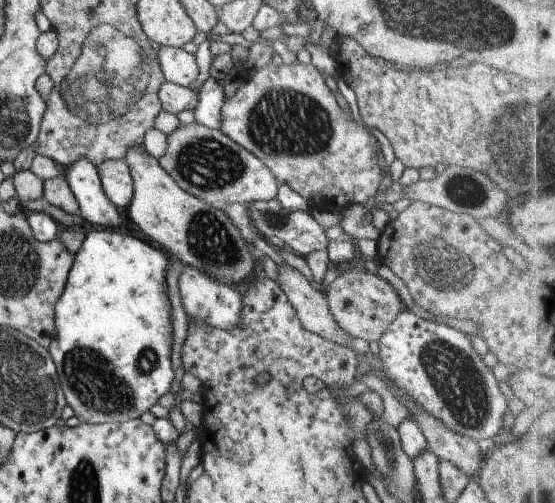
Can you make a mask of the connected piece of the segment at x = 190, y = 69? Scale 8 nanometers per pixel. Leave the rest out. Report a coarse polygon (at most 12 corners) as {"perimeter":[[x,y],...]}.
{"perimeter":[[160,47],[167,82],[187,87],[199,74],[194,54]]}

